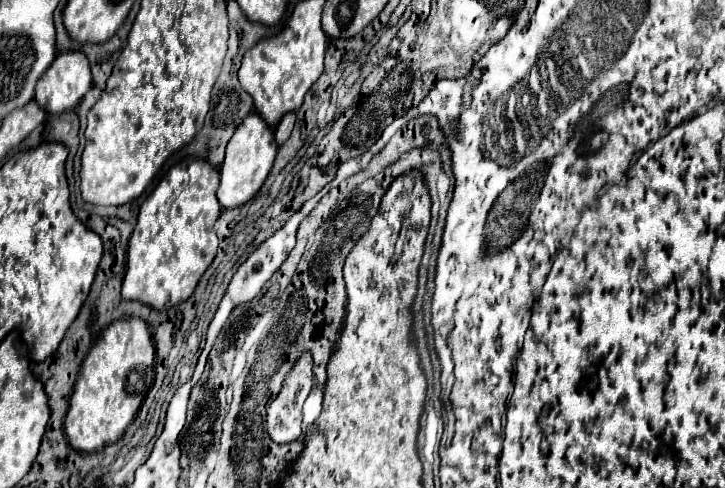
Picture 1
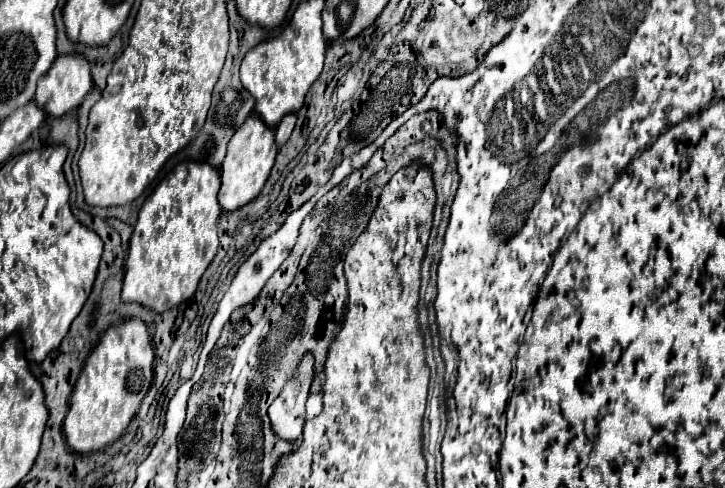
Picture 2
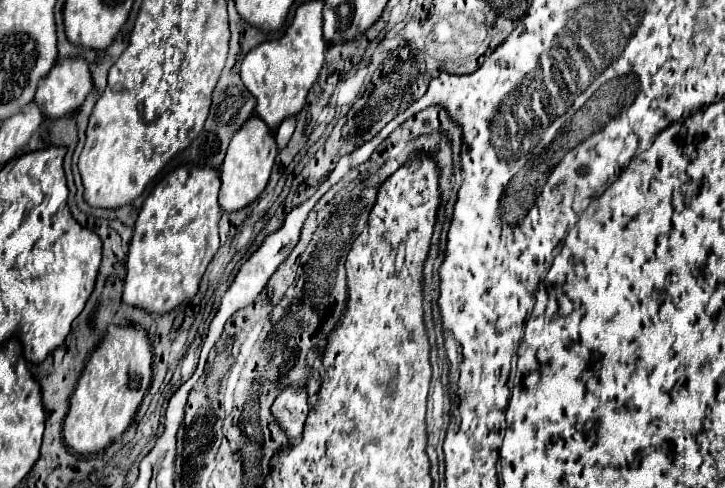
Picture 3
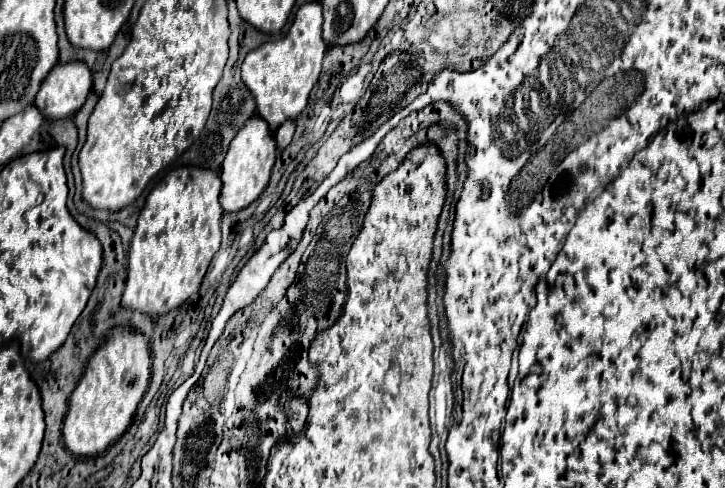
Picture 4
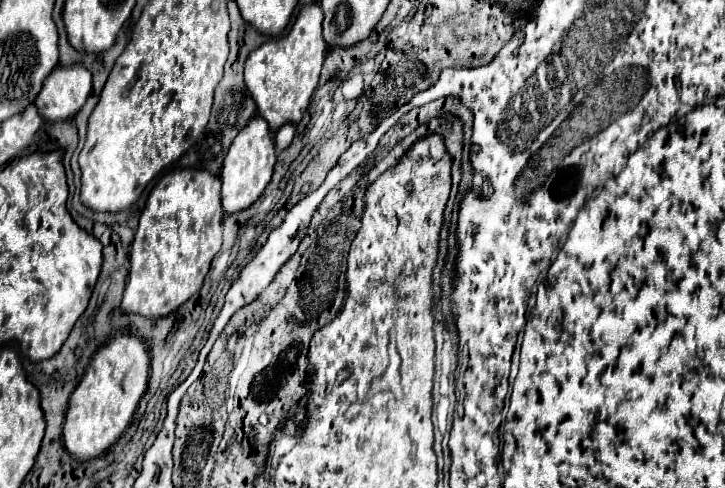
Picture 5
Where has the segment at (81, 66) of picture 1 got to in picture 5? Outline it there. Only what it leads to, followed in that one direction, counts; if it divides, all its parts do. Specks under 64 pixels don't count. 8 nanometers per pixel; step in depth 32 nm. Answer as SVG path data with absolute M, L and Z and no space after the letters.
M84 64L56 66L48 80L44 80L44 88L40 96L36 96L36 108L40 116L50 122L72 118L86 102L92 92L92 74Z

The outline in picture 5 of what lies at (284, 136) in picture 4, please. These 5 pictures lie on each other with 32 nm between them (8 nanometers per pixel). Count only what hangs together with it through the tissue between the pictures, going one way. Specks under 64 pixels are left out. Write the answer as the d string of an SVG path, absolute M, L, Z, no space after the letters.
M284 124L284 128L276 132L276 152L282 152L284 148L288 148L292 138L294 138L294 124Z

